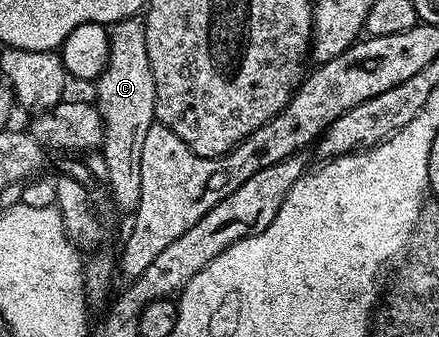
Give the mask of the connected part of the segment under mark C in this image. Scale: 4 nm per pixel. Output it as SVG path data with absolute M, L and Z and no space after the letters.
M143 19L120 20L111 25L108 61L94 88L94 103L104 119L102 153L109 171L106 188L112 191L117 210L132 214L142 198L142 141L146 138L146 130L150 130L156 120L154 70L150 66L150 54L146 54Z

